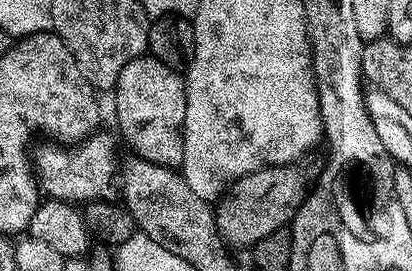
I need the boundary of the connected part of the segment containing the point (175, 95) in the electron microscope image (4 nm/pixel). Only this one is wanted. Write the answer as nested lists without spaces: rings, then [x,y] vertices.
[[[151,53],[130,61],[118,73],[114,88],[116,95],[116,123],[124,139],[135,154],[154,165],[179,168],[184,148],[184,122],[186,121],[186,79],[181,72],[170,69]]]

